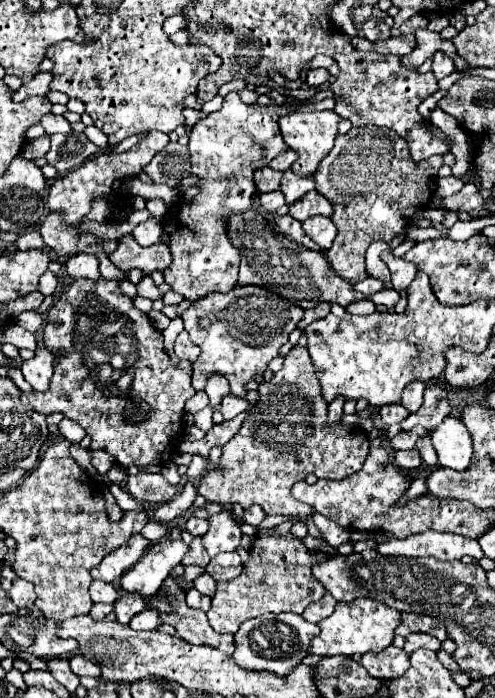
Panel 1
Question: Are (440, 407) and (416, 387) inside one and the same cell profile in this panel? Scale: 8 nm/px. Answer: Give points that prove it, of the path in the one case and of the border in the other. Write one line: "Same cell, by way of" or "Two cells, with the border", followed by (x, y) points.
Two cells, with the border (424, 394), (425, 389), (427, 387)

